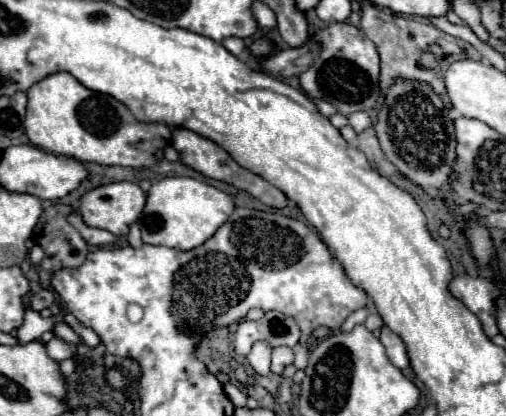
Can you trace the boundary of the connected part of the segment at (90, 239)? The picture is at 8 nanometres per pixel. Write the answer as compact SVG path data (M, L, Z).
M73 212L73 214L69 216L69 222L79 230L79 234L85 238L87 244L103 246L103 244L113 244L113 242L117 240L117 236L111 234L111 232L107 232L107 230L99 230L99 228L91 228L91 226L87 226L87 224L83 222L81 214L77 214L77 212Z

